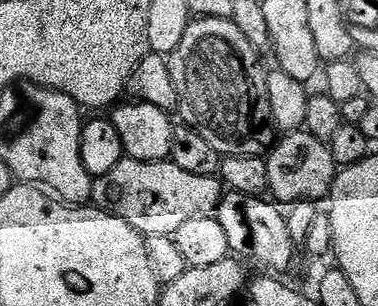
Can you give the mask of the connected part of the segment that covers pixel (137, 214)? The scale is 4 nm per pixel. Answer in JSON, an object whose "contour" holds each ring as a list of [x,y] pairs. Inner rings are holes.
{"contour":[[[126,158],[118,162],[114,170],[93,179],[91,203],[101,212],[108,212],[111,216],[130,222],[130,226],[134,226],[134,230],[138,230],[146,238],[149,236],[175,237],[178,226],[182,226],[185,222],[190,222],[194,218],[215,216],[221,195],[222,184],[216,176],[189,174],[186,170],[178,170],[178,166],[174,166],[168,160],[138,162]]]}

